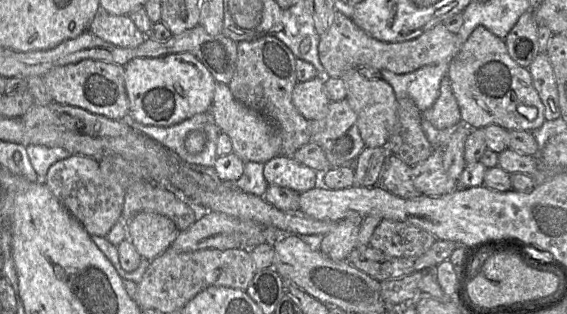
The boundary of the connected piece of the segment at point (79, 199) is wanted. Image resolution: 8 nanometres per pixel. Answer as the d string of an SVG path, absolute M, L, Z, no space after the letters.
M71 155L59 160L51 165L43 182L90 236L105 237L120 220L125 190L116 179L108 179L101 173L98 161L94 158Z

